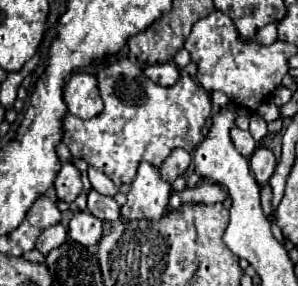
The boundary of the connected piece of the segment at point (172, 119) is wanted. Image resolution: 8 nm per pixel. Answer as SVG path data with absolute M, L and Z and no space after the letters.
M114 58L98 72L96 78L100 82L98 86L104 110L90 120L68 113L64 117L64 144L72 156L82 158L88 166L104 172L116 186L124 182L130 184L140 162L160 166L172 150L184 148L194 152L194 148L202 142L202 128L212 114L212 102L208 92L186 72L180 74L176 84L164 88L148 80L128 58Z

